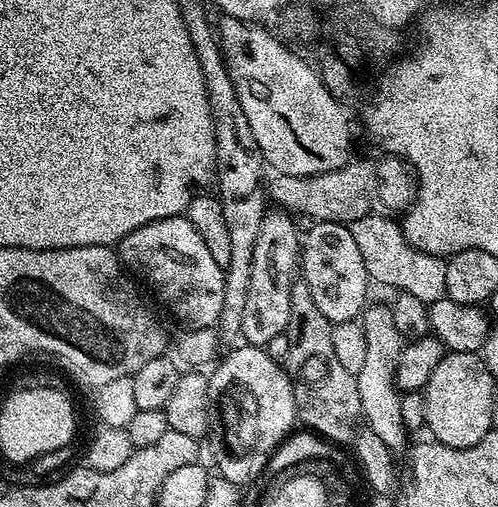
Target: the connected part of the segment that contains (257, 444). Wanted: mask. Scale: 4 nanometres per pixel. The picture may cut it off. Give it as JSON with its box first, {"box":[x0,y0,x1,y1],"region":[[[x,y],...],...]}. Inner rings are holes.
{"box":[208,347,296,486],"region":[[[265,347],[231,348],[234,349],[226,357],[223,355],[217,361],[213,369],[215,372],[209,373],[208,439],[216,452],[217,475],[228,478],[228,482],[233,484],[245,486],[262,474],[270,455],[287,436],[291,435],[296,424],[296,413],[292,398],[292,382],[285,367],[279,361],[273,360],[266,353]]]}

